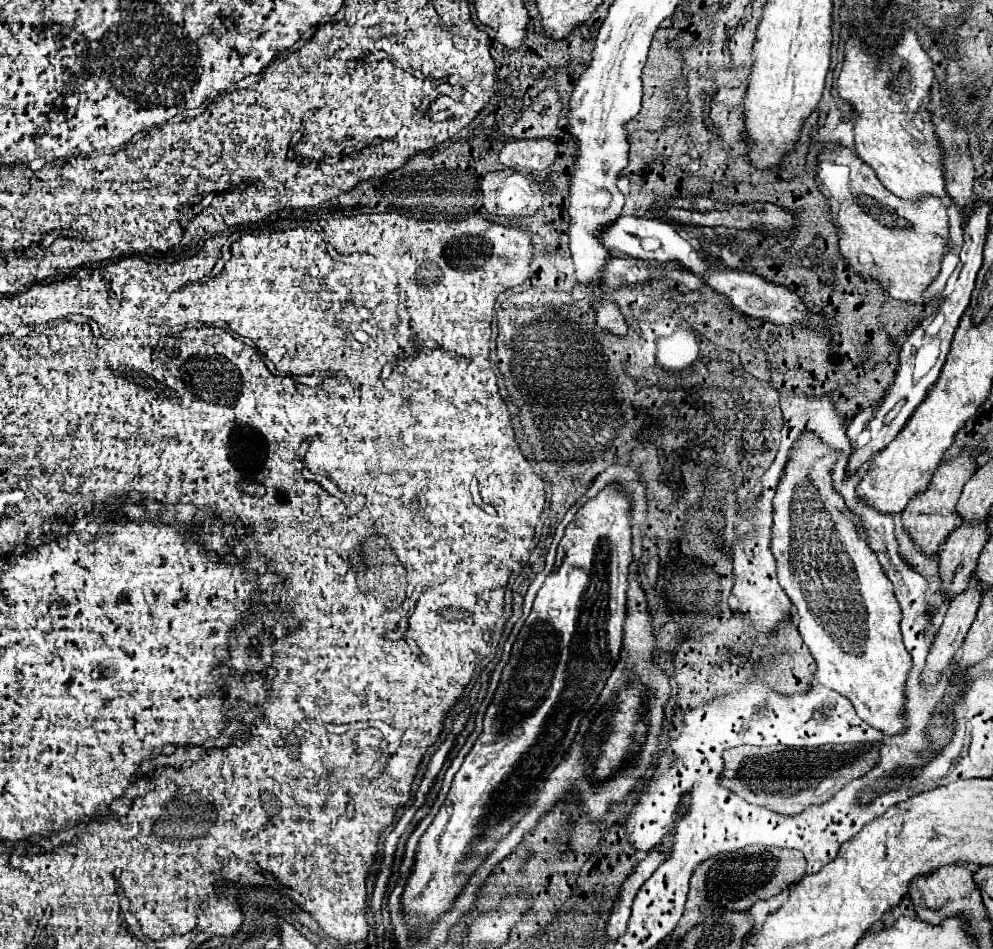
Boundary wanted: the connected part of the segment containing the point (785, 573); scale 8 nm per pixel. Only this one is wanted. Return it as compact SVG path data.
M808 432L800 436L774 496L770 552L776 558L778 582L796 606L798 632L816 660L816 682L846 696L854 704L858 716L872 728L894 736L906 728L900 712L904 704L904 682L912 668L912 658L902 644L902 612L892 594L892 584L888 584L880 564L876 564L876 554L868 550L860 518L848 512L842 496L832 488L830 468L834 460L836 450L820 444L820 438Z

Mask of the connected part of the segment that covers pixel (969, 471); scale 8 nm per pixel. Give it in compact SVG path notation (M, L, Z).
M962 450L960 456L952 458L950 462L942 462L938 466L938 470L932 476L930 486L918 494L916 498L912 498L912 502L908 504L908 508L902 514L902 528L910 534L910 538L914 540L914 544L926 554L932 556L940 550L940 544L950 536L952 530L956 530L956 526L960 526L960 518L956 518L956 502L962 494L964 484L968 482L968 478L974 474L976 470L976 462L974 462L974 452L972 450Z

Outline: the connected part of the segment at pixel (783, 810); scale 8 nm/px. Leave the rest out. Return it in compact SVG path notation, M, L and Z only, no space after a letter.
M842 744L810 750L796 750L788 746L738 746L726 750L722 760L722 788L738 794L746 802L766 806L770 812L794 816L804 812L808 806L828 802L846 782L868 774L880 760L880 748L876 744Z

